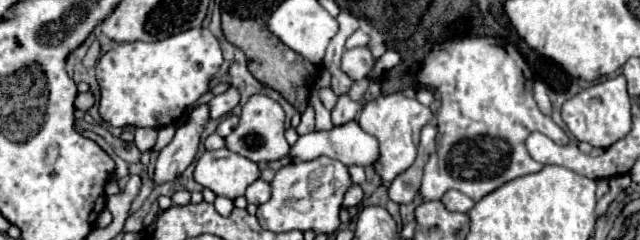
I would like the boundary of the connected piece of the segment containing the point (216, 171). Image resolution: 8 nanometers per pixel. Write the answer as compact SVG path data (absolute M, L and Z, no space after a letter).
M226 148L204 152L194 168L194 180L216 196L230 200L244 196L246 188L260 176L258 166Z

